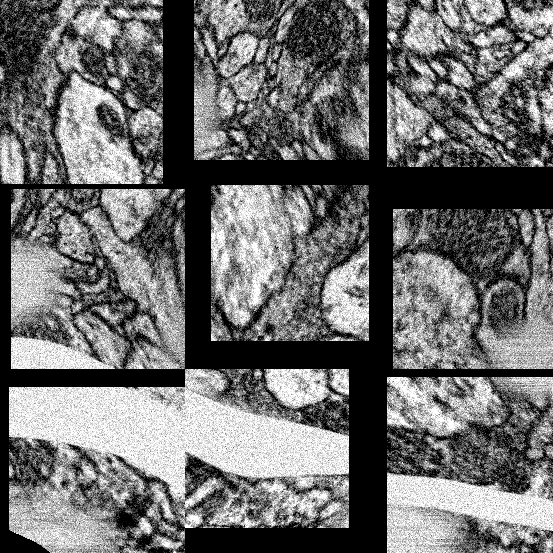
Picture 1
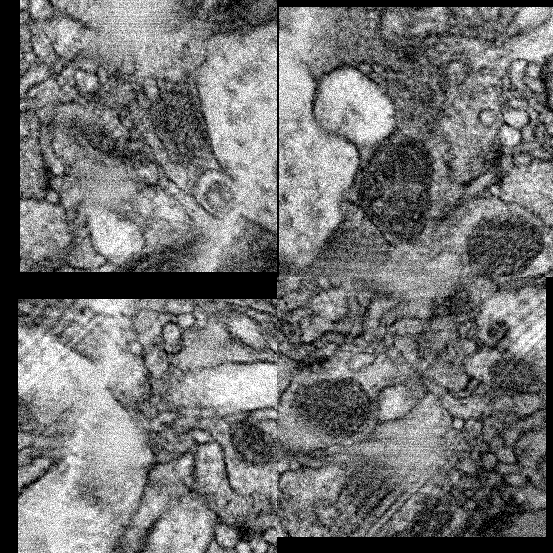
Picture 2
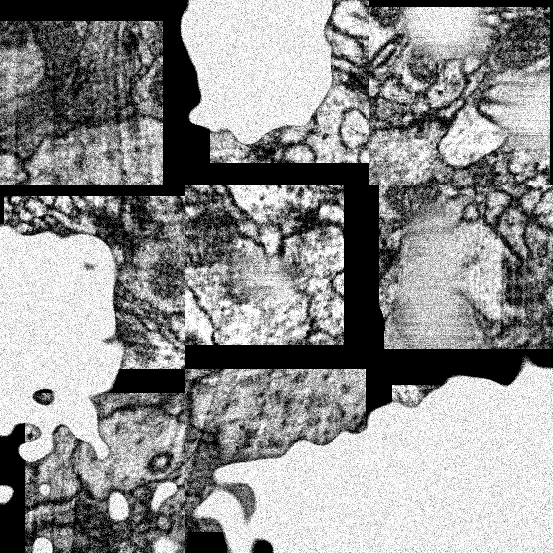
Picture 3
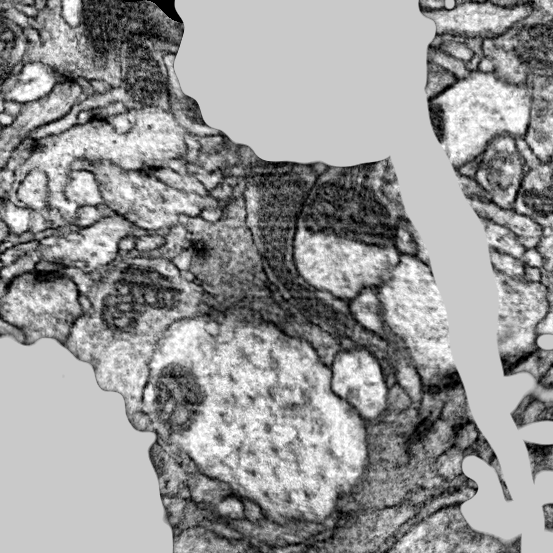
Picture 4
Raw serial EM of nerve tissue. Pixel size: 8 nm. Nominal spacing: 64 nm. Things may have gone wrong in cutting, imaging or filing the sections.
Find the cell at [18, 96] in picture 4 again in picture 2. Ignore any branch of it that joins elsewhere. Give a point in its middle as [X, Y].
[331, 305]

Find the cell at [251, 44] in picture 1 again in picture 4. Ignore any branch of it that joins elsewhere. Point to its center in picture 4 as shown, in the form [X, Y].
[81, 190]

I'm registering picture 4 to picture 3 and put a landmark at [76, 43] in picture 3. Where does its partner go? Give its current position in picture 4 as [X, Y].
[261, 238]

